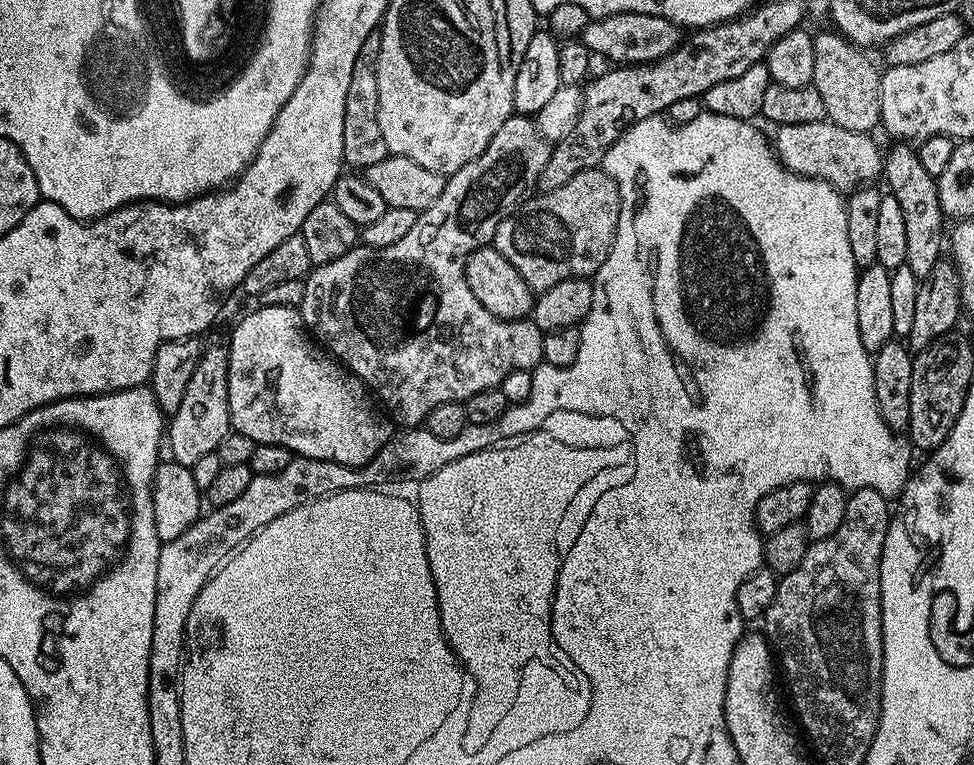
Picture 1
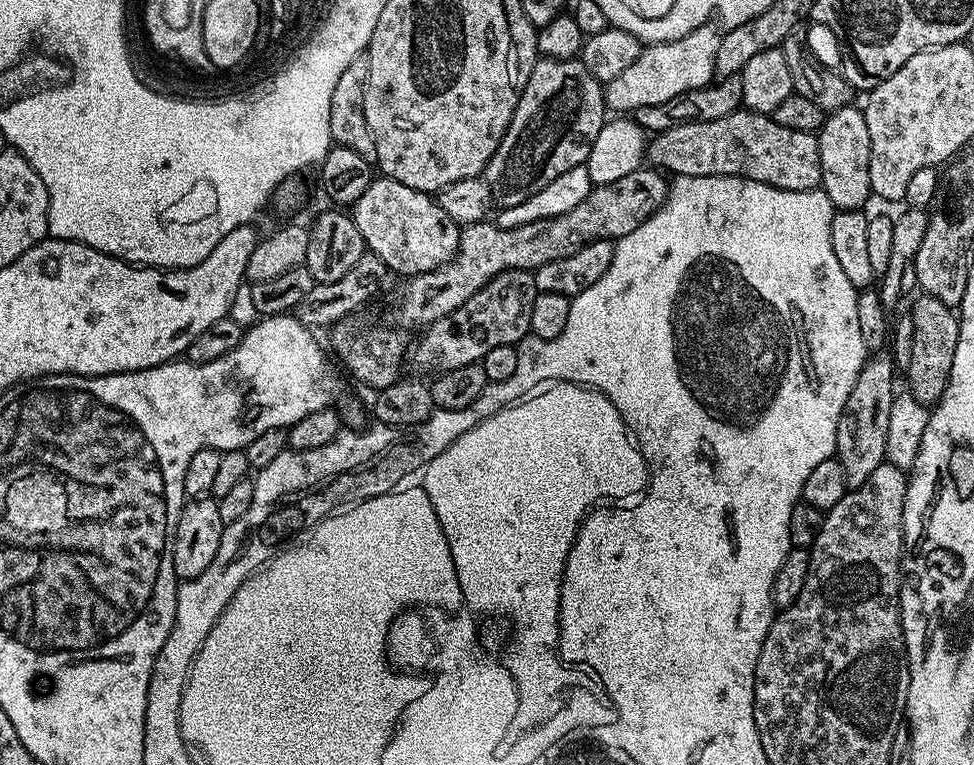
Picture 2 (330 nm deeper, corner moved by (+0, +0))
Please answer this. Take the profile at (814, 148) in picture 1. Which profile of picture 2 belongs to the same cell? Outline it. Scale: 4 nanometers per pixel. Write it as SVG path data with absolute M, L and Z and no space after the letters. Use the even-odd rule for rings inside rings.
M737 110L726 118L714 118L714 122L676 124L647 141L646 160L653 169L677 172L680 178L745 176L747 180L795 192L821 187L817 137L811 132L786 130L786 126L778 126L771 115L762 112Z

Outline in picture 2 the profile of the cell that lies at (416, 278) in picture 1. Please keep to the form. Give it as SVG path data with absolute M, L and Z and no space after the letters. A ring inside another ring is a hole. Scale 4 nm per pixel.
M553 58L537 59L532 67L530 78L520 95L514 118L506 130L506 134L486 169L486 179L505 201L505 205L523 202L534 194L538 194L554 178L564 174L571 167L585 163L591 152L591 146L606 123L606 105L604 88L601 81L584 65L583 59L556 60Z

